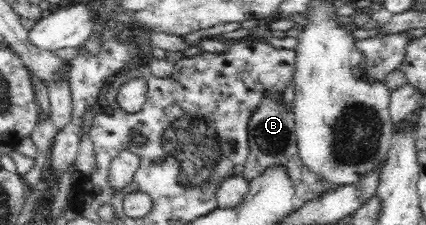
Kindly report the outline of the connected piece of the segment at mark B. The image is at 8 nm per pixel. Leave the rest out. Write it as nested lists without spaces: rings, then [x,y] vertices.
[[[272,91],[266,95],[250,115],[249,124],[246,128],[246,140],[249,141],[249,154],[244,163],[241,175],[251,181],[260,176],[266,168],[279,166],[283,168],[290,177],[294,185],[295,196],[298,202],[316,200],[328,190],[336,190],[337,184],[332,184],[326,179],[314,175],[300,159],[298,155],[298,145],[296,145],[296,129],[294,126],[293,105],[284,103],[282,93]]]

